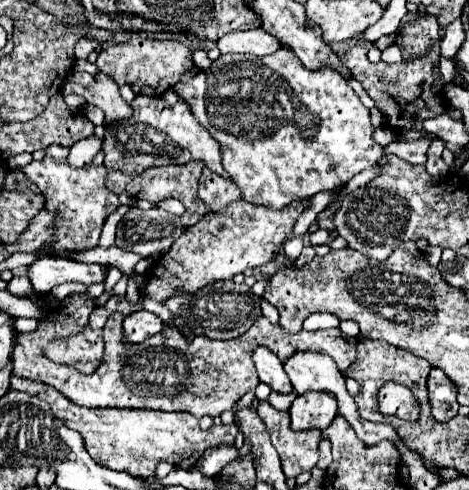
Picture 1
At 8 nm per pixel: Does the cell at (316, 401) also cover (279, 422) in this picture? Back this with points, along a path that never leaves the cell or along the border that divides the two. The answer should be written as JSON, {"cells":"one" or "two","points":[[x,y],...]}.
{"cells":"two","points":[[288,411],[290,412],[291,428],[293,428],[293,430],[299,431],[316,428],[322,431]]}

